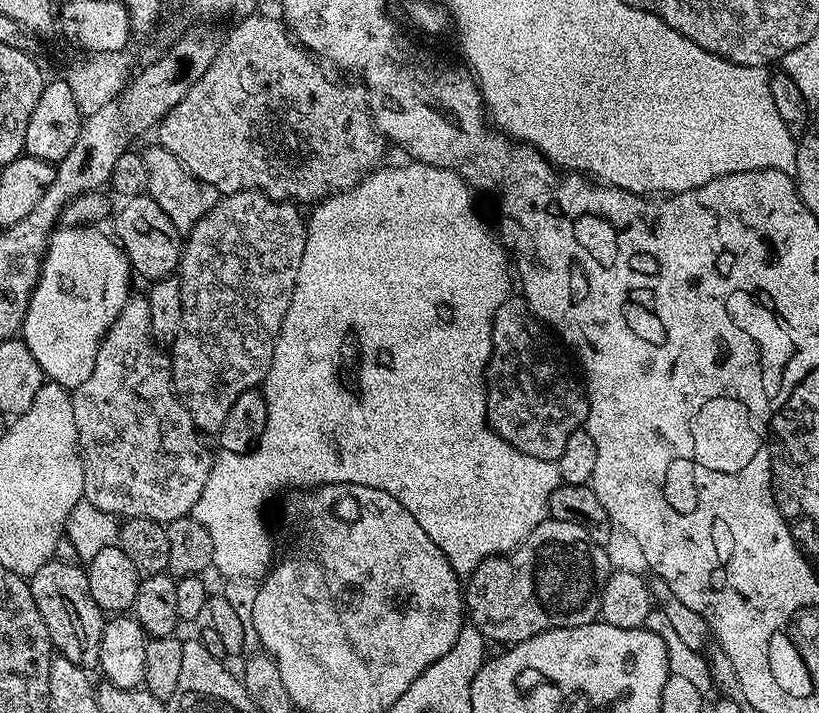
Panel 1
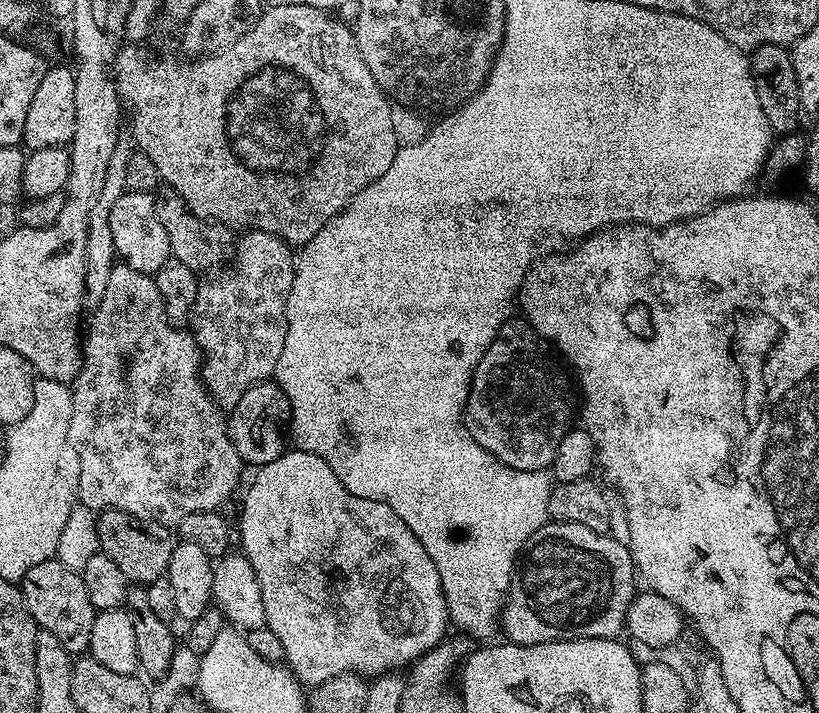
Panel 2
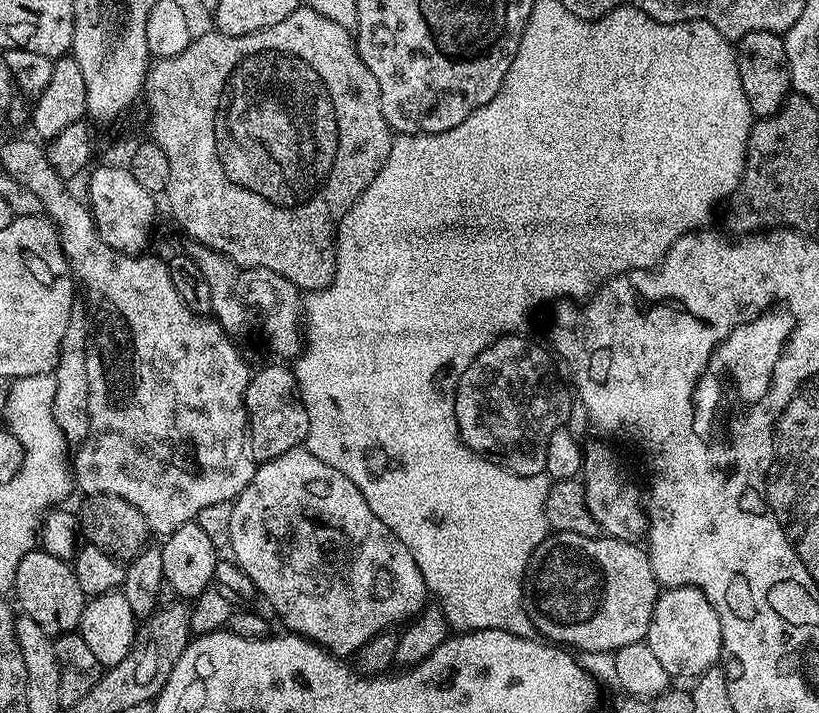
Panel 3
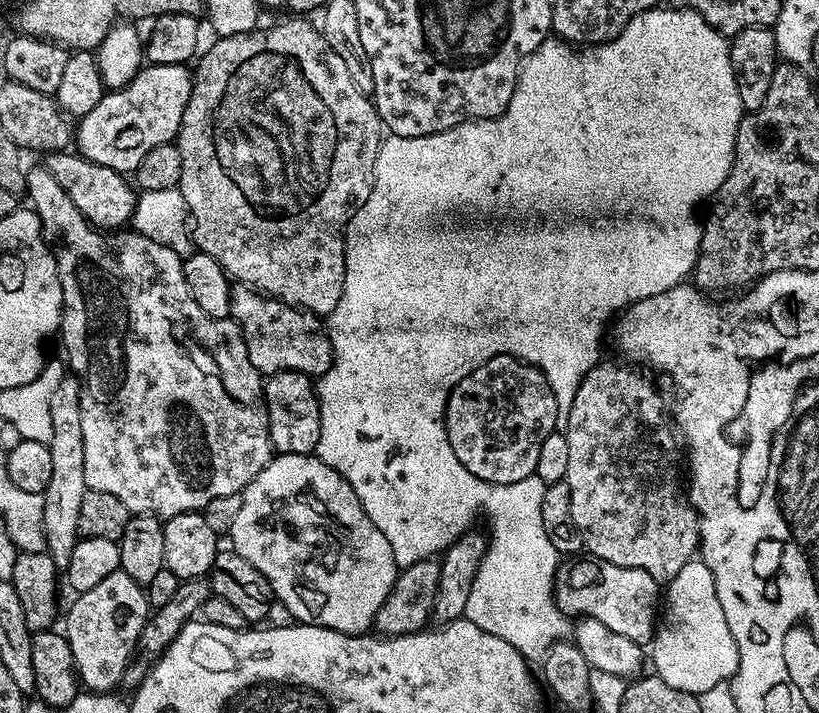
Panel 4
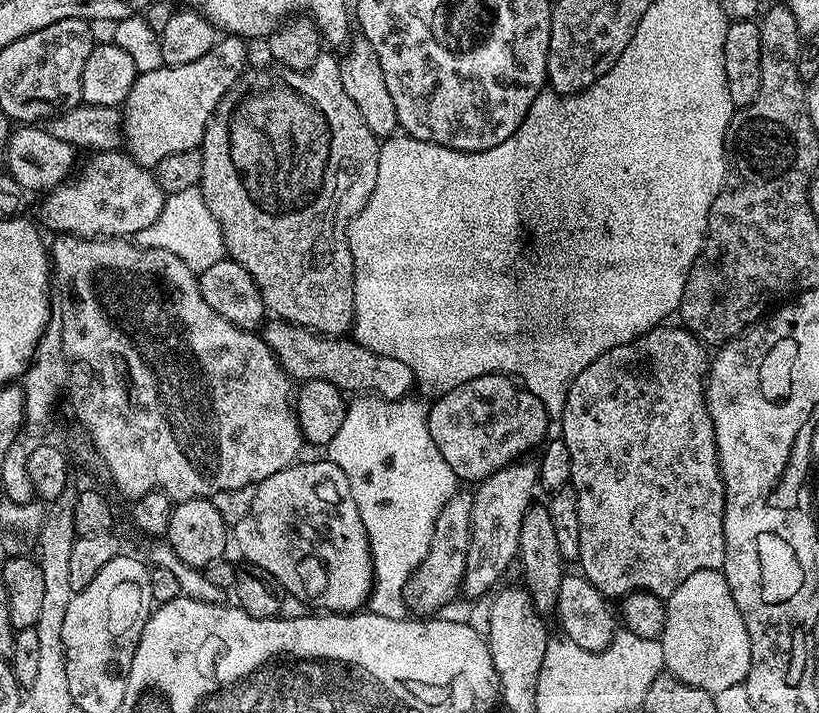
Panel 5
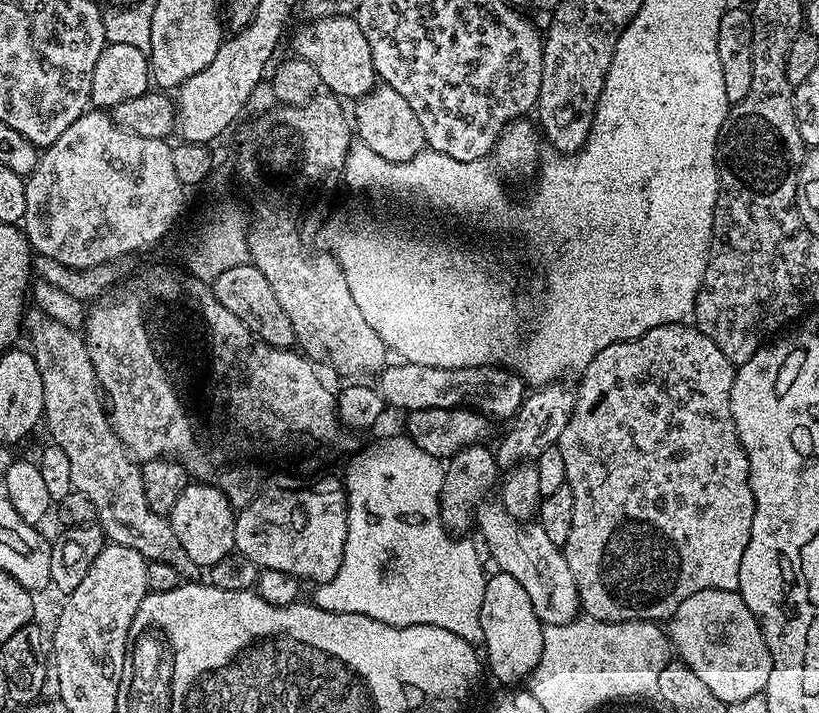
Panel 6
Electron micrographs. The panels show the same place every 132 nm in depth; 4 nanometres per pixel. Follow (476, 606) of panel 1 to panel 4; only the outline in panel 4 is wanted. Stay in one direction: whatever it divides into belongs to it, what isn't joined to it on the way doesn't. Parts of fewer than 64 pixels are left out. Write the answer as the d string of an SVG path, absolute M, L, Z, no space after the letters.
M587 559L576 560L569 568L564 566L557 571L554 595L558 607L569 618L589 616L600 620L602 626L610 626L610 630L618 634L626 634L626 638L635 644L647 645L658 627L661 585L650 574L646 574L646 570L614 566L605 560Z

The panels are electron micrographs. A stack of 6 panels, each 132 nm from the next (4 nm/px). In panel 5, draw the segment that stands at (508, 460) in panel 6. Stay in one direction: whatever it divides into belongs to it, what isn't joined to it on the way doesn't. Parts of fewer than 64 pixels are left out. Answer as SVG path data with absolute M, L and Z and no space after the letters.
M528 458L521 459L475 485L470 518L470 550L466 554L468 571L464 573L463 595L480 596L487 588L495 589L496 579L500 576L496 568L508 568L517 559L519 528L525 510L533 503L532 491L538 488L538 468L530 461Z

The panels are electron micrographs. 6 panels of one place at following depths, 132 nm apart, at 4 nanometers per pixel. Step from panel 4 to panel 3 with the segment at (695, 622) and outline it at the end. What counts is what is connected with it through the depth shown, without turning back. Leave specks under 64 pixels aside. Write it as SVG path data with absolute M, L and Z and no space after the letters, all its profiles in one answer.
M688 584L681 588L664 588L656 597L646 642L650 650L654 650L658 662L666 666L669 677L688 675L697 678L708 668L717 667L722 650L722 624L700 588Z

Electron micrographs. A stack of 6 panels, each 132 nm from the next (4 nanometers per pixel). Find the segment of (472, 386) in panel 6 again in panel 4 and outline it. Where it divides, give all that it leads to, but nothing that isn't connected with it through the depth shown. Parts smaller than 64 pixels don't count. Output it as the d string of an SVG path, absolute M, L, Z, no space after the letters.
M236 286L232 289L231 319L240 325L240 333L244 335L246 350L250 354L250 362L262 374L274 372L301 372L313 378L319 378L330 370L332 365L332 343L328 337L325 321L312 312L305 312L303 308L294 308L292 305L275 300L272 296L265 296L255 288Z

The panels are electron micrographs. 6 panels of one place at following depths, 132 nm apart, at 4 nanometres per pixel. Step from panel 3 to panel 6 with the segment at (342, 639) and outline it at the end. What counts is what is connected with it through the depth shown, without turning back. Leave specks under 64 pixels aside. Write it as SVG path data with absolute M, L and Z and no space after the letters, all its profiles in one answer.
M339 475L336 476L276 476L272 481L267 481L266 486L261 487L260 493L250 502L250 506L239 509L236 517L236 529L234 538L236 539L235 551L242 553L250 562L254 562L262 568L270 570L282 570L286 574L299 578L301 581L313 580L313 585L319 586L332 580L342 566L344 551L346 550L346 534L348 533L348 493L344 491L344 482Z

